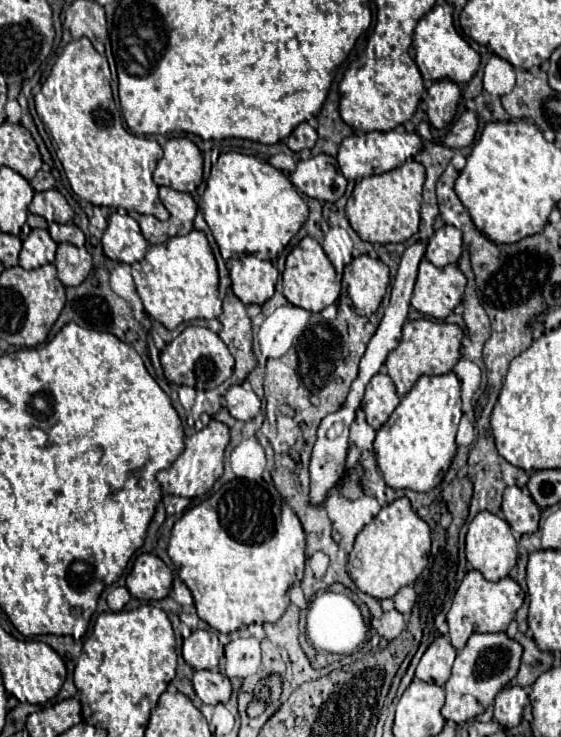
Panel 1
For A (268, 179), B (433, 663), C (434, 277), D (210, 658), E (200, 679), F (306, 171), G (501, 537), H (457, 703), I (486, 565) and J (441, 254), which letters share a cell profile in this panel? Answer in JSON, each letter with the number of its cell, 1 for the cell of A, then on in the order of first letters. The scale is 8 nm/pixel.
{"A":1,"B":2,"C":3,"D":4,"E":5,"F":6,"G":7,"H":8,"I":7,"J":9}

